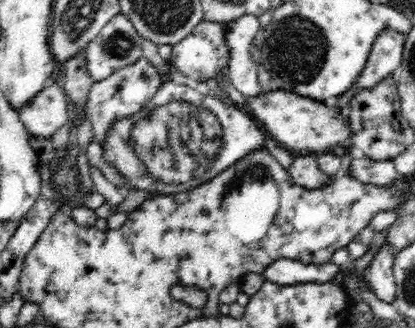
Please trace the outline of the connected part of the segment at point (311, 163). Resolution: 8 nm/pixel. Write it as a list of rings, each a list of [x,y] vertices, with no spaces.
[[[312,155],[295,157],[288,171],[295,185],[307,190],[322,189],[329,186],[333,180],[333,177],[319,168],[318,160]]]

